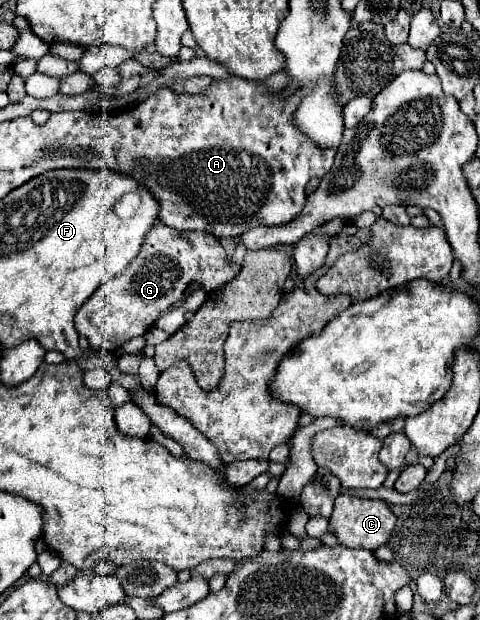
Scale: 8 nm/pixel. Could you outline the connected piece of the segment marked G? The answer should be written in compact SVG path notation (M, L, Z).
M156 223L144 237L142 251L114 279L100 285L74 317L76 331L88 337L90 349L114 353L126 341L144 335L154 321L174 307L190 283L200 283L204 291L216 291L232 281L240 265L226 259L226 251L214 235L204 231L176 231Z

